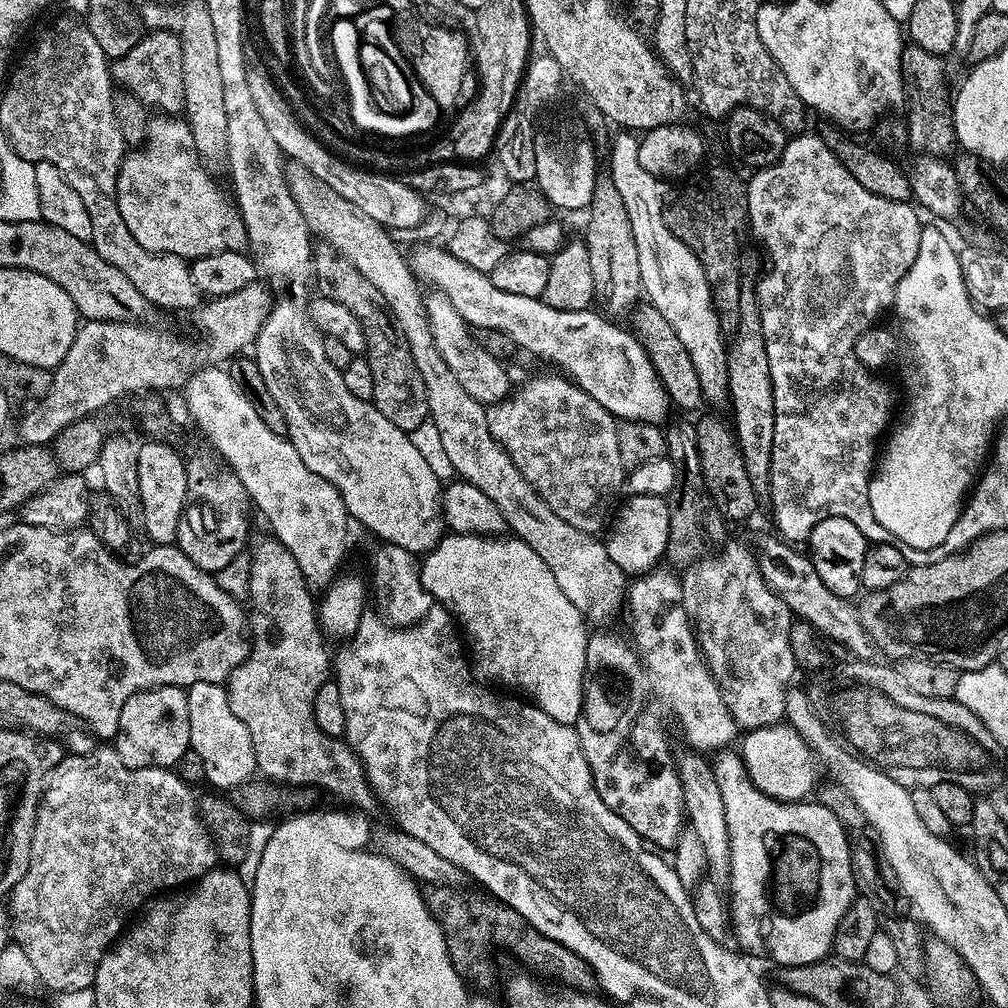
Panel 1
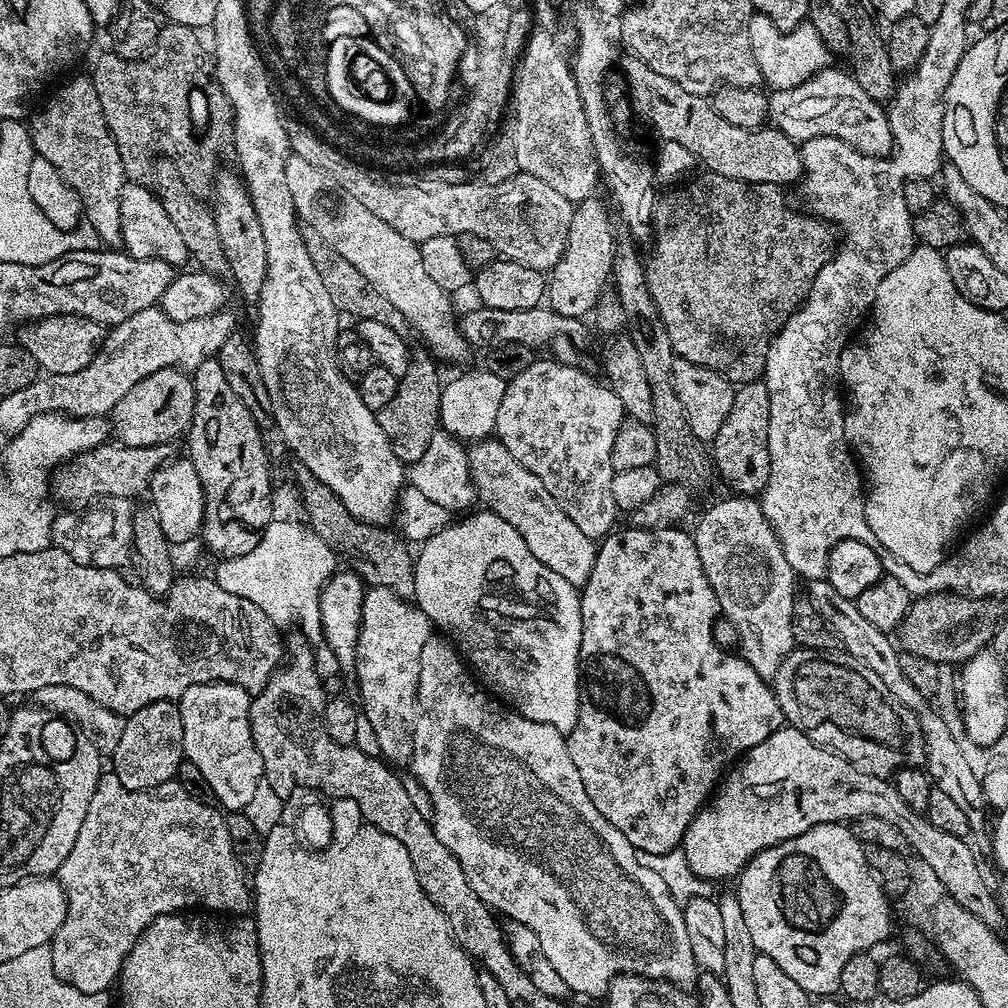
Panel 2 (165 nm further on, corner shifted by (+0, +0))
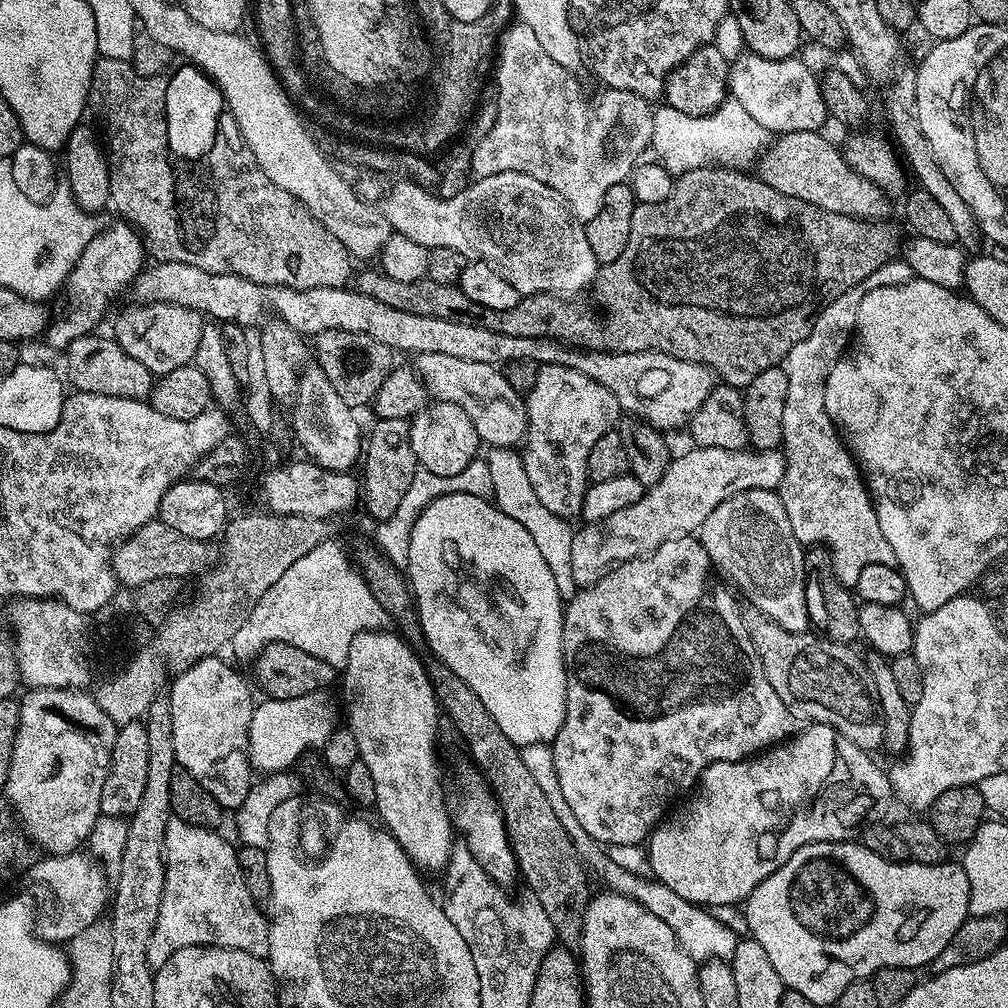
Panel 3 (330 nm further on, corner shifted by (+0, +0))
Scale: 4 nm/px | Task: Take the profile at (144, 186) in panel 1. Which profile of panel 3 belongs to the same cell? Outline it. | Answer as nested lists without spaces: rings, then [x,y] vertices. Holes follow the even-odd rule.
[[[116,222],[108,229],[97,231],[96,237],[88,243],[86,250],[72,267],[72,272],[64,281],[62,297],[68,305],[64,308],[60,320],[53,319],[46,329],[46,337],[54,347],[67,349],[74,338],[95,333],[96,323],[104,316],[108,303],[116,296],[120,287],[127,285],[141,271],[146,260],[144,241],[139,232],[127,222]],[[141,263],[141,264],[140,264]]]

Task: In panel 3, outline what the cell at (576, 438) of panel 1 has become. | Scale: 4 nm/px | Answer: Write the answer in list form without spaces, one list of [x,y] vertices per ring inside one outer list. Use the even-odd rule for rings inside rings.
[[[541,364],[538,382],[526,393],[524,410],[528,415],[528,432],[524,436],[522,459],[539,501],[553,514],[579,517],[590,483],[590,450],[602,434],[613,431],[612,423],[622,412],[619,402],[606,386],[570,366]]]

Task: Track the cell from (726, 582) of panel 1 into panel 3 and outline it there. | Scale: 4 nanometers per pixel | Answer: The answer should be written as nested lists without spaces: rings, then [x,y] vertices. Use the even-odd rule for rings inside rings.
[[[746,490],[726,498],[706,518],[698,539],[704,545],[713,567],[736,583],[743,596],[757,613],[780,624],[791,633],[807,632],[810,625],[804,597],[805,545],[794,538],[786,506],[773,490]]]

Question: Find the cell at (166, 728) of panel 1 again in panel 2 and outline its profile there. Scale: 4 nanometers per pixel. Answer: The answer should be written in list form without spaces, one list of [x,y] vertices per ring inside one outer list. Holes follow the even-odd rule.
[[[159,700],[150,702],[150,706],[142,706],[142,710],[125,719],[118,750],[110,757],[110,772],[126,786],[126,790],[145,792],[154,786],[162,786],[162,782],[177,779],[185,760],[179,703]]]

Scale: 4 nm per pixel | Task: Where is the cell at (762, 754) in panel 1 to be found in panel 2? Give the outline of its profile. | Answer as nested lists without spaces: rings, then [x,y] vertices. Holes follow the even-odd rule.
[[[781,726],[779,730],[770,734],[770,738],[758,742],[758,746],[744,753],[737,772],[729,771],[723,777],[715,793],[716,801],[714,796],[711,802],[705,803],[688,823],[688,829],[684,831],[682,847],[688,869],[695,876],[711,882],[724,880],[727,876],[736,878],[762,850],[786,842],[795,836],[801,836],[814,826],[855,822],[867,816],[882,818],[882,822],[898,826],[898,830],[902,830],[906,838],[909,849],[912,849],[917,857],[938,874],[938,879],[947,892],[947,899],[958,902],[958,906],[973,912],[978,919],[986,922],[986,926],[990,929],[994,930],[1005,924],[1006,918],[1000,909],[997,893],[993,889],[992,892],[988,889],[988,884],[980,873],[980,864],[976,861],[976,852],[967,844],[969,841],[965,837],[946,834],[946,830],[938,830],[938,826],[931,824],[923,812],[915,812],[902,800],[891,779],[858,770],[849,760],[844,760],[830,748],[823,748],[808,735],[807,731]]]

